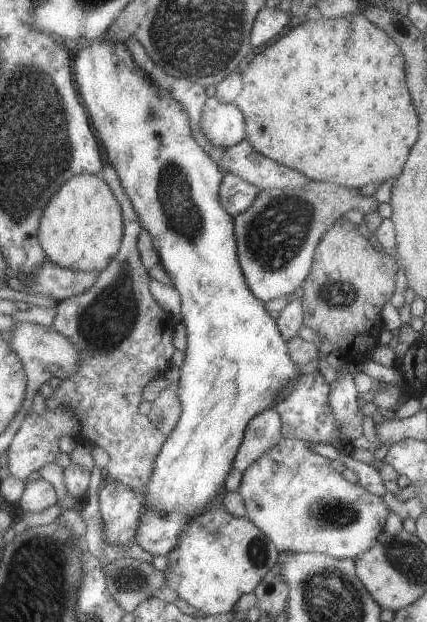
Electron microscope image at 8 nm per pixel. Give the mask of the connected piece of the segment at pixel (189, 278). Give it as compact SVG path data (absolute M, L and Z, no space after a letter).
M102 37L97 41L92 41L91 46L80 48L75 54L77 54L77 58L74 59L74 68L78 86L90 110L94 127L100 136L107 158L117 167L123 184L126 186L127 192L141 215L144 228L149 230L155 237L156 246L162 256L162 263L171 276L173 283L181 291L184 302L184 322L188 326L189 346L185 353L186 359L181 366L181 379L177 385L182 398L184 413L177 430L171 434L165 448L163 448L163 452L159 454L153 480L145 487L147 510L144 511L145 518L143 518L143 526L138 532L137 540L143 549L155 557L159 555L165 556L171 554L179 546L179 540L181 540L187 526L190 526L197 516L205 514L207 508L227 490L227 480L229 480L229 476L231 476L231 472L235 468L235 460L242 449L243 443L246 441L246 434L251 422L259 414L263 414L263 412L267 412L271 408L277 408L279 402L289 400L295 394L295 382L299 382L303 370L301 369L302 366L295 362L290 352L290 342L287 342L287 337L283 334L279 321L273 318L273 314L267 310L265 302L255 294L254 290L251 290L250 282L247 280L246 271L241 262L238 234L235 234L235 230L237 230L236 218L231 214L230 210L227 210L222 201L222 186L226 173L218 161L203 148L202 143L194 136L194 123L191 122L191 116L187 114L187 108L183 106L183 102L179 102L171 92L161 88L155 82L155 78L151 78L151 74L147 74L147 70L143 66L139 66L139 62L135 60L135 54L131 52L128 44L104 40Z

